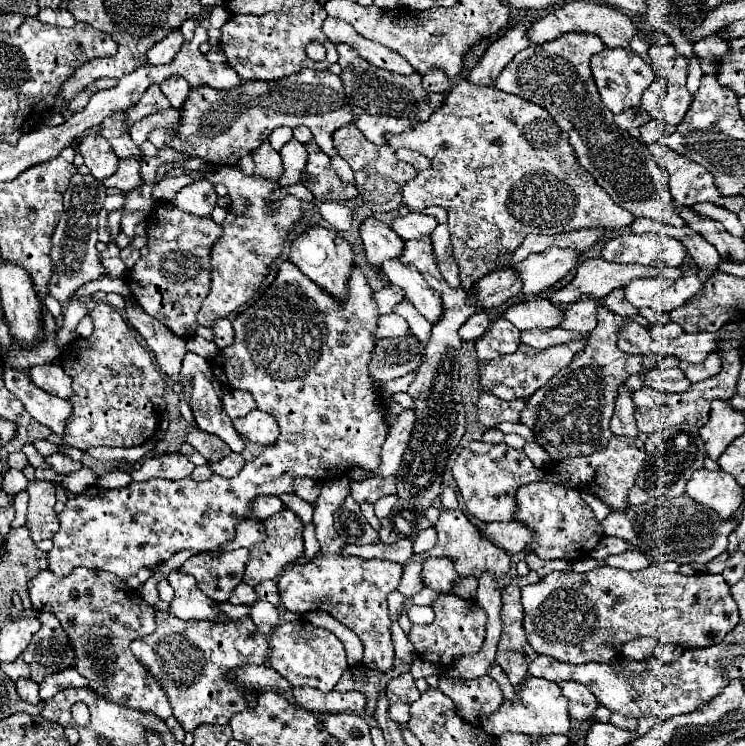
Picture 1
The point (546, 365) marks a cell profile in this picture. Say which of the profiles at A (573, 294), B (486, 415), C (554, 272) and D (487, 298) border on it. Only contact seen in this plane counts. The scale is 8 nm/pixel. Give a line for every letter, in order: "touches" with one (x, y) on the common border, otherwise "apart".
A: apart
B: touches (502, 398)
C: apart
D: apart

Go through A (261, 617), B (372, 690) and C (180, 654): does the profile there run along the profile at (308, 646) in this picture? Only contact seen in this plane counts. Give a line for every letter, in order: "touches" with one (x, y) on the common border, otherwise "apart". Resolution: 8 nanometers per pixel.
A: touches (274, 628)
B: touches (341, 677)
C: touches (269, 649)

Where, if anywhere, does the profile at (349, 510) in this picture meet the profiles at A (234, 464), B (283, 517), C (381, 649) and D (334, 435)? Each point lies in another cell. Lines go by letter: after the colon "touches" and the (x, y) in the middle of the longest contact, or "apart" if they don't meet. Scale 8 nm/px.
A: apart
B: apart
C: touches (334, 522)
D: apart

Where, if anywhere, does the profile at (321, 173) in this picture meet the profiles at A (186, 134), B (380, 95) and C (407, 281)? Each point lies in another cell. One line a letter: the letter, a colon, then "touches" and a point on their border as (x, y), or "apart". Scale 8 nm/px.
A: touches (321, 148)
B: apart
C: apart

